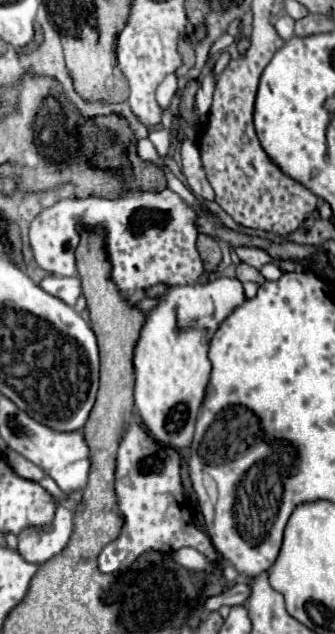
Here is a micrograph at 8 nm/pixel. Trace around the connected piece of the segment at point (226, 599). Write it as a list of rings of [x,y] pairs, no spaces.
[[[234,585],[230,589],[226,589],[222,595],[216,595],[216,597],[210,597],[204,607],[208,611],[216,611],[218,607],[222,605],[244,605],[248,601],[248,595],[250,595],[250,587],[248,585]]]

